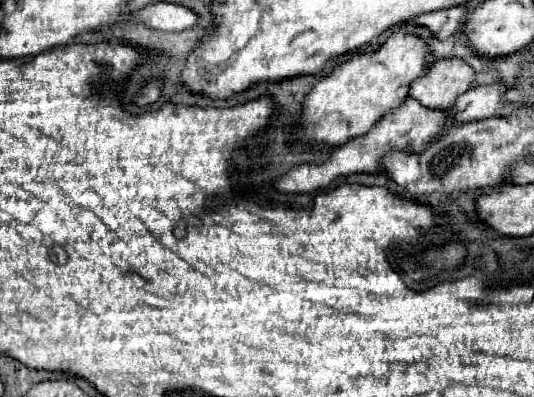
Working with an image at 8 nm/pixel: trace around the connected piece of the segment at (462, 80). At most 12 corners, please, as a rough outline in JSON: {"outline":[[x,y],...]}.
{"outline":[[436,59],[408,97],[448,109],[474,83],[462,59]]}

